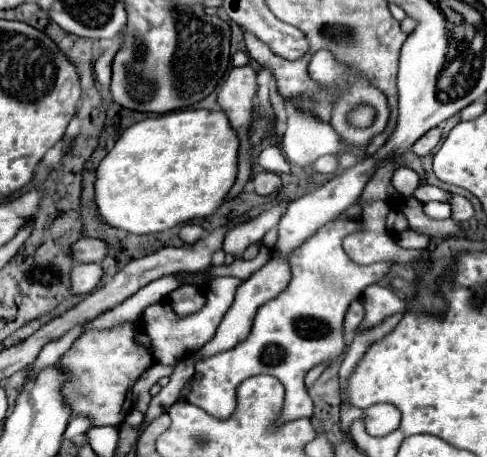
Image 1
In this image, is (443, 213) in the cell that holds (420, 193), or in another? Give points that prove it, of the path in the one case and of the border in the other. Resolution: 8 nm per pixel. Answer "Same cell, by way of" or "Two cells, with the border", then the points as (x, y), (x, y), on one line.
Two cells, with the border (424, 203), (428, 203), (431, 201), (449, 202)

